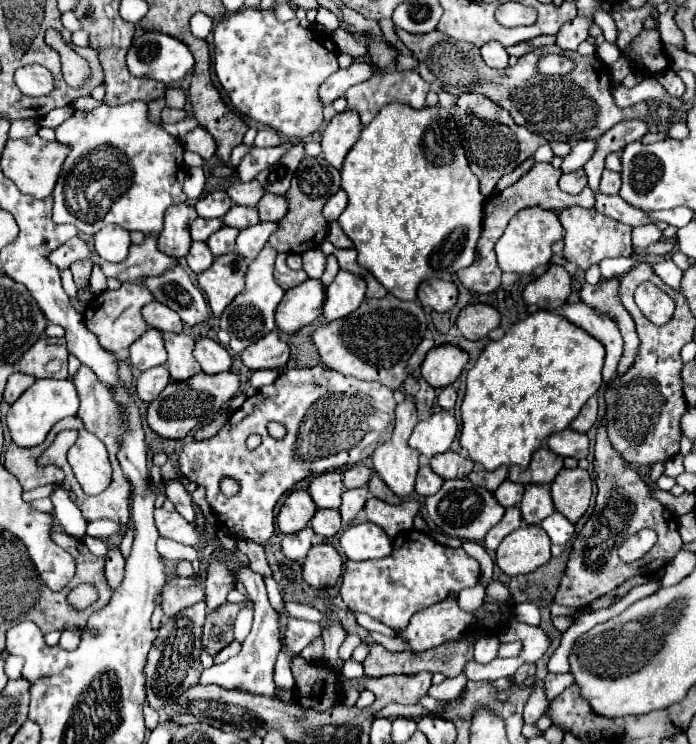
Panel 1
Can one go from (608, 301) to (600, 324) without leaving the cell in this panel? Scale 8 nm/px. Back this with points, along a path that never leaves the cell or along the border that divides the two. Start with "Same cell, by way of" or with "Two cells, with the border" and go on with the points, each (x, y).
Two cells, with the border (581, 300), (593, 307), (593, 309), (598, 309), (601, 313), (607, 314), (617, 324), (624, 341), (620, 371)

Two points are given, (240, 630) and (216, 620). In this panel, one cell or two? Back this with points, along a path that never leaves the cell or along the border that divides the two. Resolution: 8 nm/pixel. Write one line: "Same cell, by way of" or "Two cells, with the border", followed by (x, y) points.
Two cells, with the border (235, 638), (234, 624), (237, 615), (239, 614), (239, 611), (241, 611), (241, 609), (244, 609), (247, 606), (247, 604)

